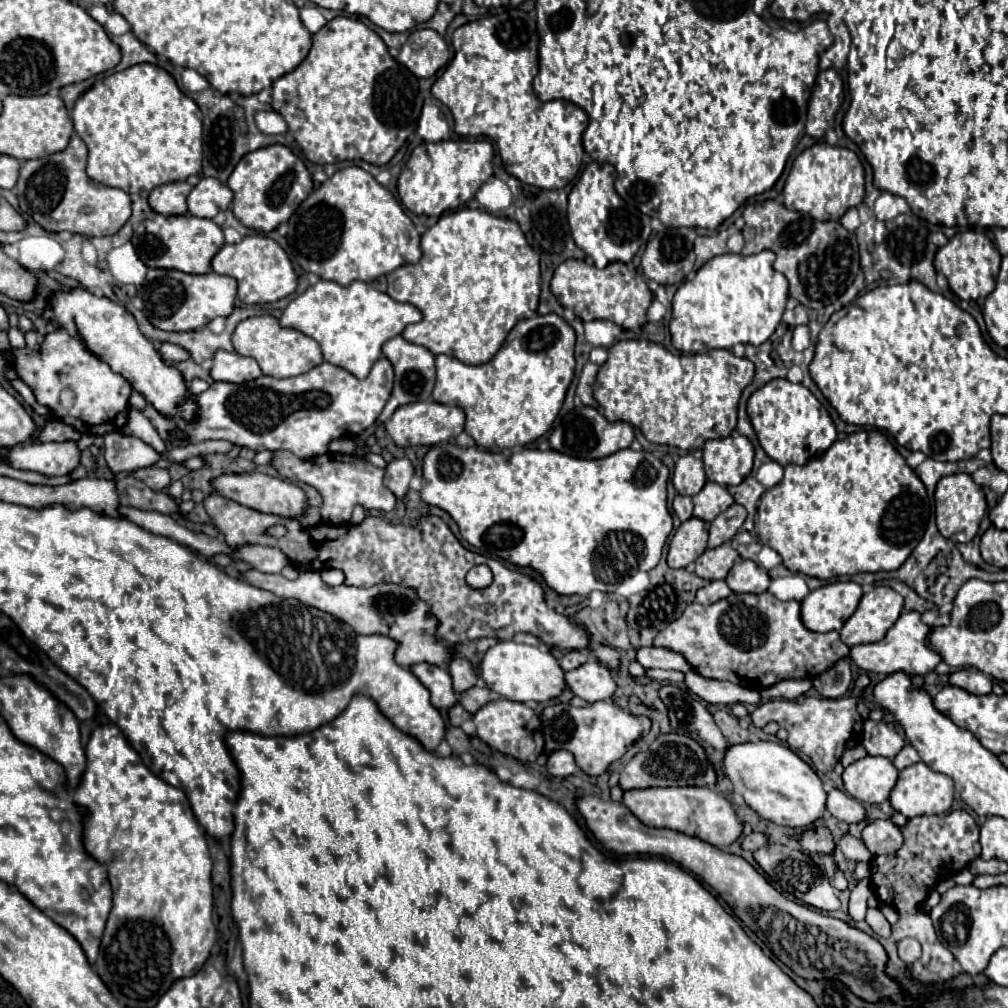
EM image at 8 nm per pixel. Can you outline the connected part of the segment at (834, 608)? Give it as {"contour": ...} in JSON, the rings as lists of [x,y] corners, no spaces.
{"contour":[[[834,581],[808,593],[802,601],[802,621],[810,631],[838,631],[856,611],[862,587],[854,581]]]}

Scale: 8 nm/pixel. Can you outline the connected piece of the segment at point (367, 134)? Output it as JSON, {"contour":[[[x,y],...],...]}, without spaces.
{"contour":[[[340,15],[312,35],[312,49],[308,57],[292,73],[274,81],[272,109],[286,119],[302,155],[312,163],[324,165],[346,159],[362,159],[372,165],[386,165],[414,131],[422,101],[418,99],[418,79],[390,57],[388,47],[378,33],[358,19]]]}

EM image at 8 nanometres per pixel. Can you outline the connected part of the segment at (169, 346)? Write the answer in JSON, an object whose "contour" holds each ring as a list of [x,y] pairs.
{"contour":[[[162,343],[162,347],[158,349],[158,355],[160,355],[162,361],[166,361],[166,363],[186,361],[186,359],[188,359],[188,351],[184,351],[182,347],[176,347],[174,343]]]}

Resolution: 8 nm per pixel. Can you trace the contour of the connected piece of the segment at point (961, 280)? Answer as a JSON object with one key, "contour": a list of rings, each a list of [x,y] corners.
{"contour":[[[968,229],[954,235],[944,247],[938,249],[936,259],[934,259],[934,267],[936,267],[938,273],[942,273],[948,279],[950,289],[960,299],[972,301],[986,298],[988,293],[994,291],[996,275],[998,275],[998,269],[1000,269],[1000,259],[1002,259],[1002,255],[998,253],[992,239],[988,239],[981,231]]]}

